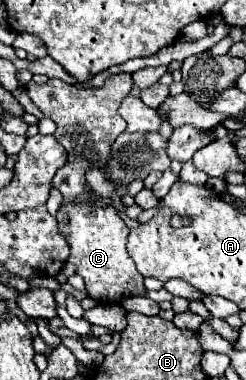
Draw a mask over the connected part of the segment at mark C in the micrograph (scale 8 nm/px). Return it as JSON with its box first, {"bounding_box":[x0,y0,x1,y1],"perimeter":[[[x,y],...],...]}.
{"bounding_box":[57,201,145,303],"perimeter":[[[63,201],[63,207],[57,215],[59,233],[71,243],[69,263],[77,267],[77,273],[85,281],[89,297],[101,303],[119,303],[125,297],[135,297],[145,293],[143,275],[135,269],[125,245],[129,237],[129,227],[117,215],[113,207],[79,207],[77,203]]]}

